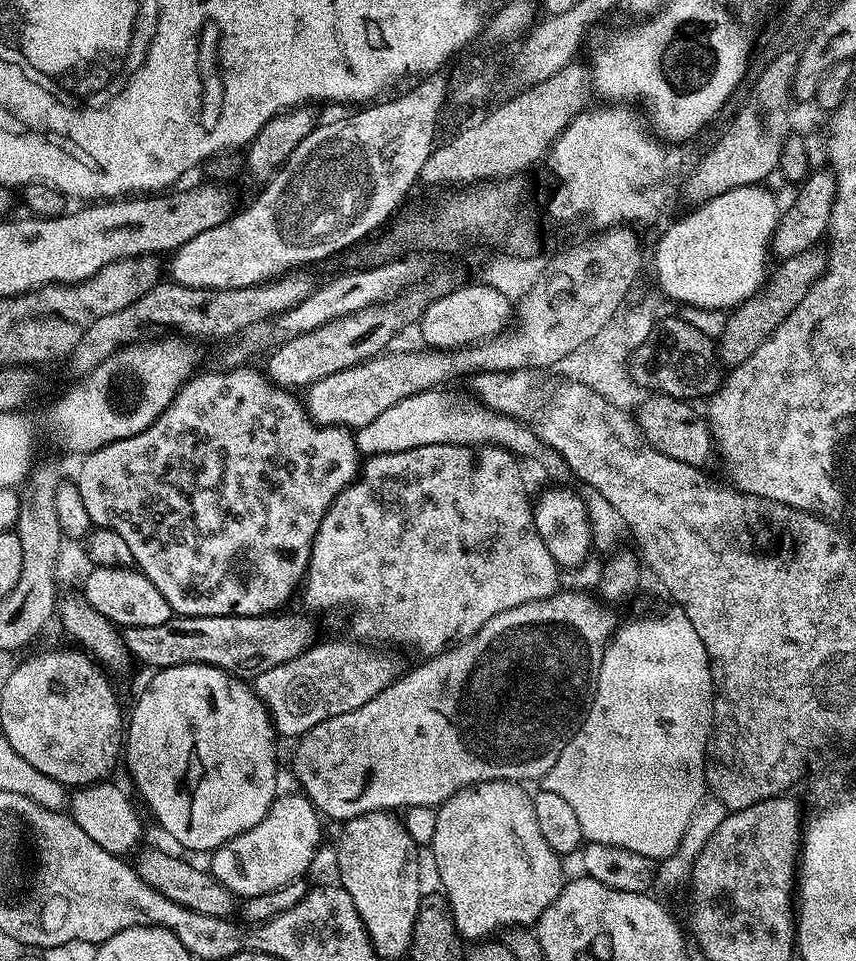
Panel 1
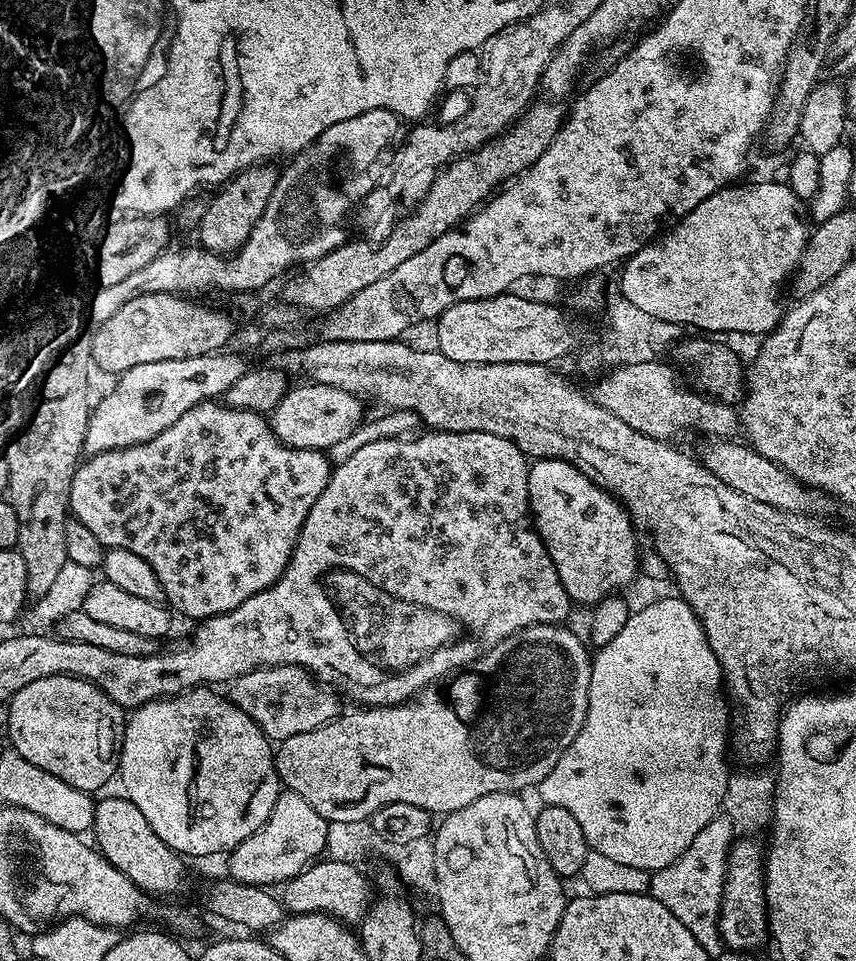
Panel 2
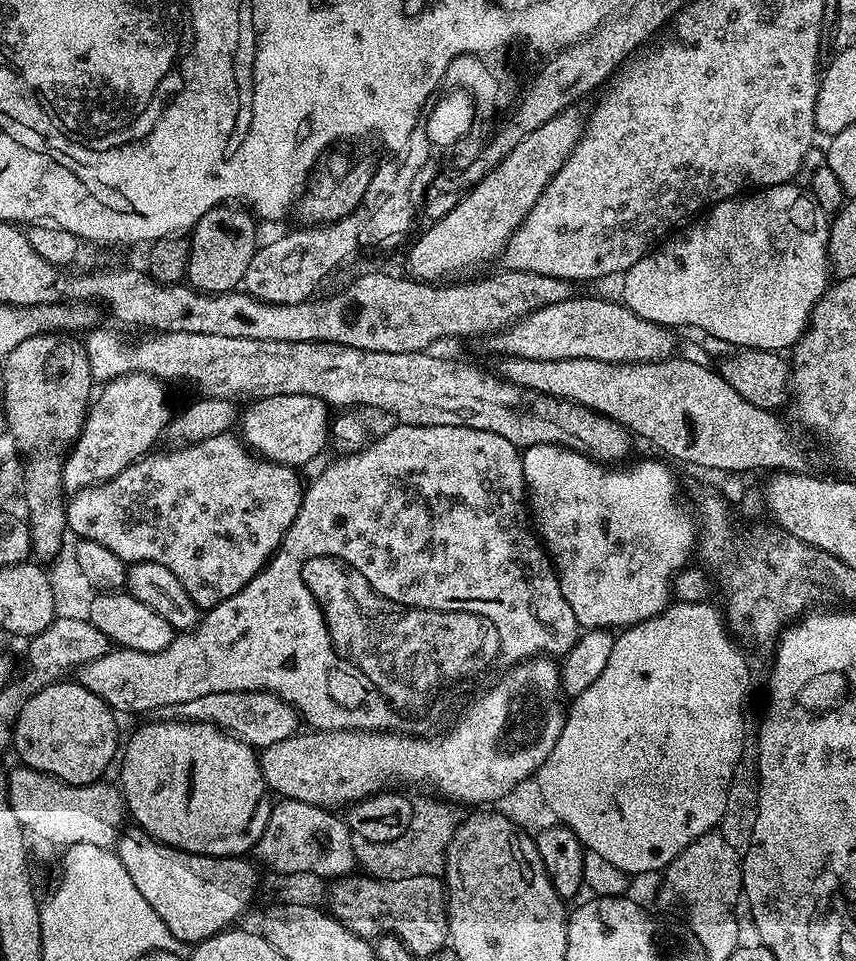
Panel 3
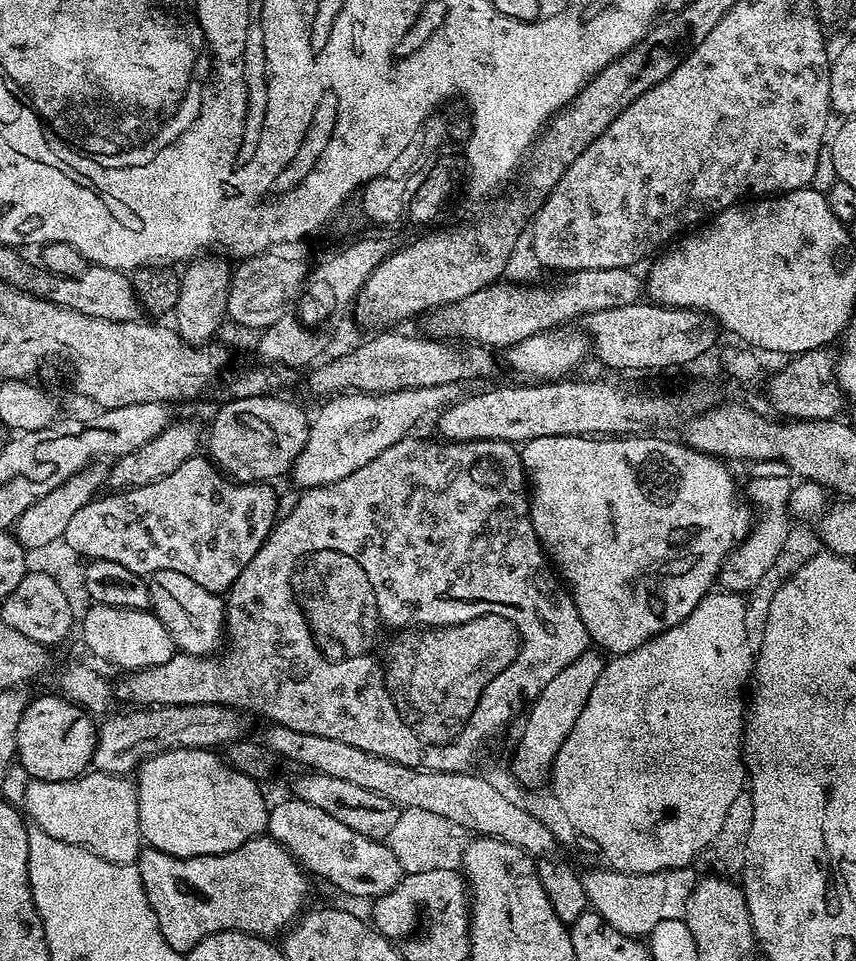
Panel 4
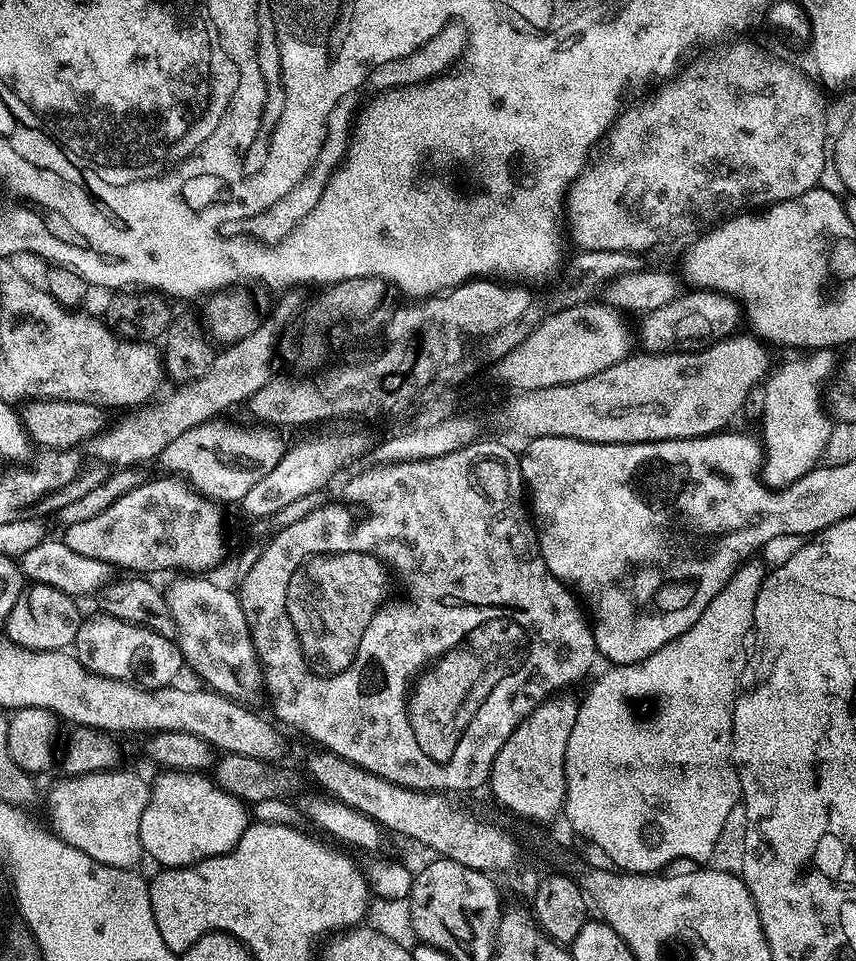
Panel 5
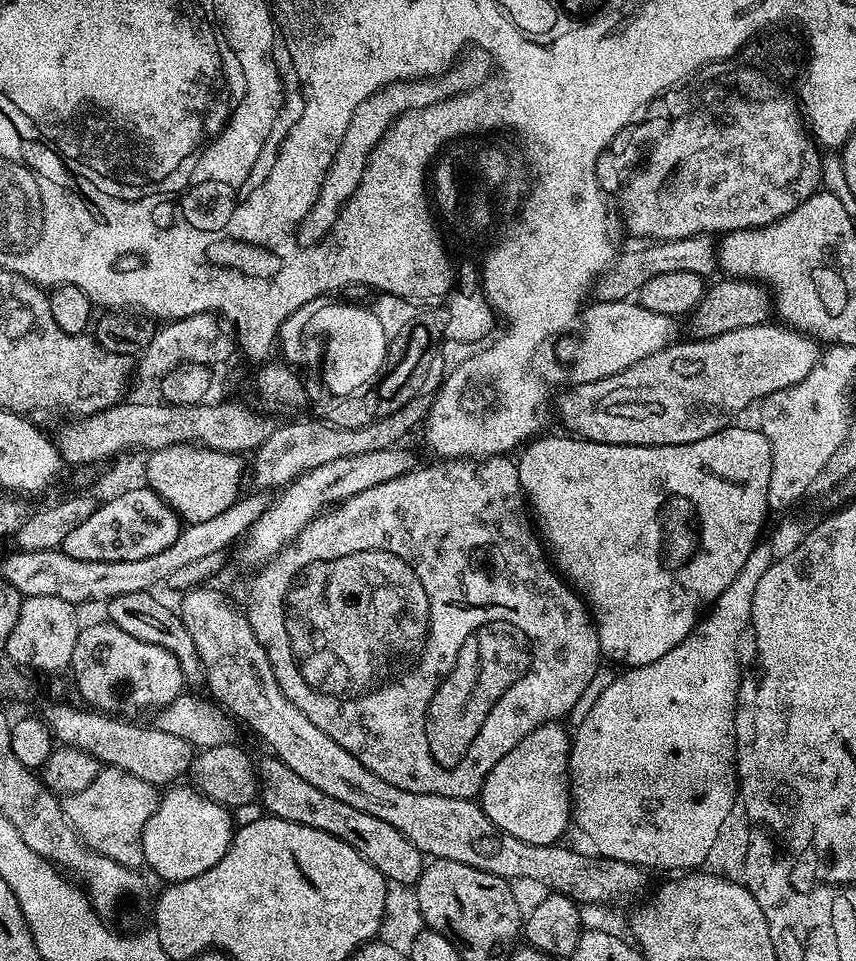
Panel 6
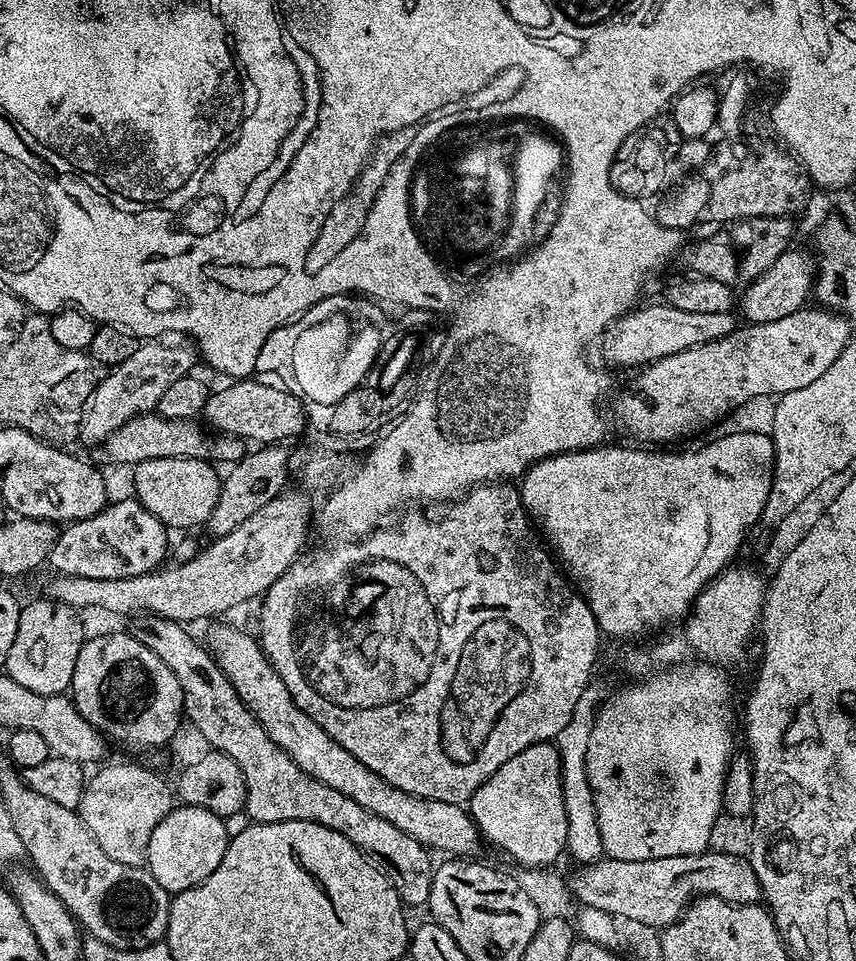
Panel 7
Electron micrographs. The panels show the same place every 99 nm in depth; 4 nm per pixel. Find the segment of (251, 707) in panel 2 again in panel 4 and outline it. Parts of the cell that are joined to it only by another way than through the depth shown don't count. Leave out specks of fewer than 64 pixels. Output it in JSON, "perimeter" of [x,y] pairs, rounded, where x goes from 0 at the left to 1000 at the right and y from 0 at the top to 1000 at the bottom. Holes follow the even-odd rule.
{"perimeter":[[[188,733],[186,735],[168,735],[162,739],[154,739],[159,741],[143,741],[138,745],[127,744],[127,749],[118,748],[112,759],[112,775],[110,776],[110,785],[107,786],[106,798],[113,803],[126,803],[130,807],[148,809],[151,805],[158,804],[164,795],[172,791],[173,788],[185,785],[186,783],[197,783],[200,778],[248,778],[249,776],[269,775],[286,765],[285,749],[279,740],[275,737],[266,737],[263,733]]]}

